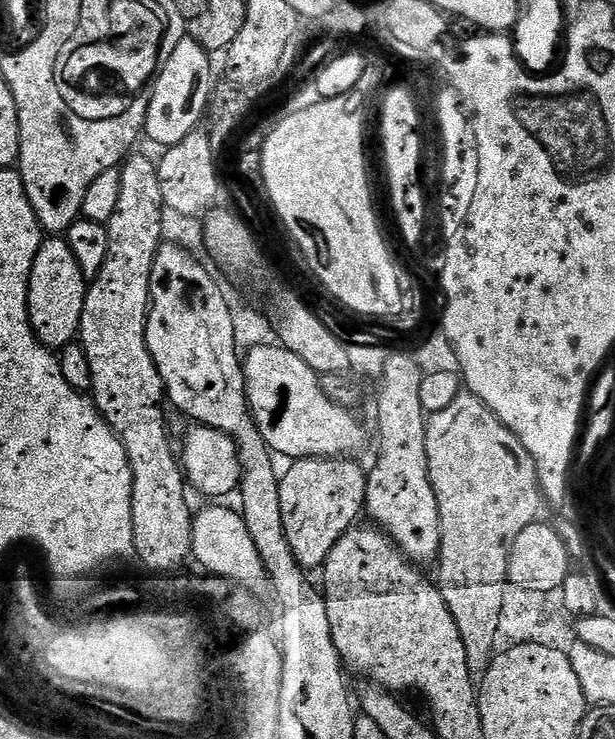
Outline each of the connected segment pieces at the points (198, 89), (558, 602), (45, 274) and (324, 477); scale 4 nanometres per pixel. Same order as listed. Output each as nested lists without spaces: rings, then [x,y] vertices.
[[[184,35],[171,45],[170,51],[163,57],[160,71],[150,88],[150,106],[146,114],[144,132],[156,144],[161,146],[176,145],[188,134],[199,129],[208,111],[208,95],[212,93],[214,77],[212,77],[212,64],[209,52],[202,47],[191,35]]]
[[[508,585],[502,596],[501,617],[498,618],[497,633],[494,634],[494,653],[499,654],[526,644],[567,652],[577,642],[575,619],[566,607],[563,588],[540,591]]]
[[[48,238],[41,243],[30,270],[28,283],[28,321],[38,338],[47,348],[59,350],[79,337],[82,306],[88,293],[88,284],[70,250],[67,239]]]
[[[313,458],[289,463],[289,468],[285,472],[283,469],[280,476],[280,510],[284,540],[297,563],[305,570],[319,569],[330,550],[334,550],[338,538],[345,536],[364,512],[364,494],[368,477],[365,469],[360,469],[356,462],[352,458]]]

